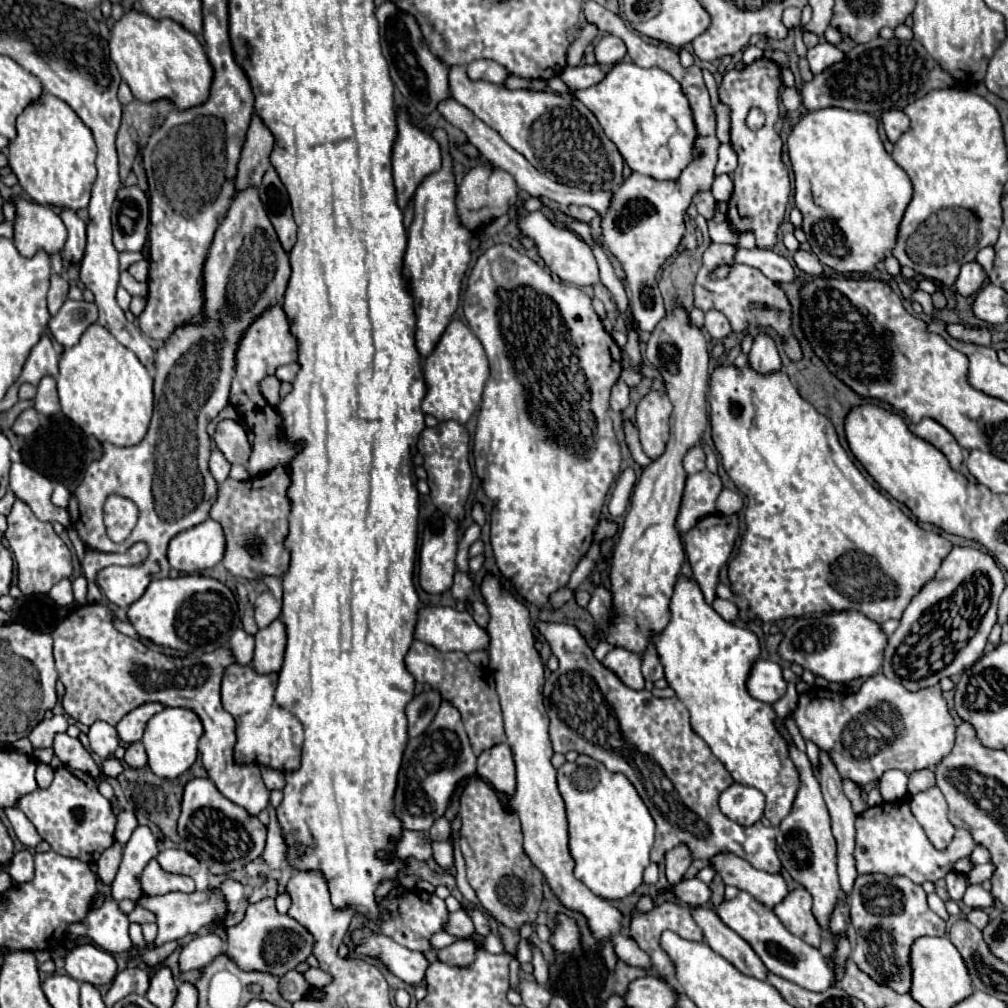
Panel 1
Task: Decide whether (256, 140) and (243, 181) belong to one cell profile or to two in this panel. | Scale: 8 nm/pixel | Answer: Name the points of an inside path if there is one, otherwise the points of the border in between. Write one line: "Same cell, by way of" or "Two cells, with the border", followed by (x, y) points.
Same cell, by way of (254, 161)

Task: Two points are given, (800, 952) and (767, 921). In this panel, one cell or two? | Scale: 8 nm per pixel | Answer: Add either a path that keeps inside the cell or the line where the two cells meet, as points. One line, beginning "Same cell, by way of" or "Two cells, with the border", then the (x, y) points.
Same cell, by way of (784, 935)

